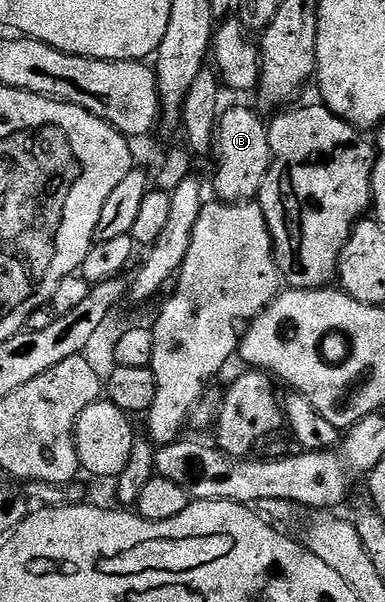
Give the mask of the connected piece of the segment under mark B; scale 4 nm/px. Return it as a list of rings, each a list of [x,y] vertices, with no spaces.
[[[225,107],[219,113],[219,123],[215,127],[214,155],[216,154],[216,192],[221,201],[229,204],[252,202],[260,195],[260,187],[272,162],[272,151],[268,141],[268,124],[260,121],[259,111],[251,112],[248,108]]]

